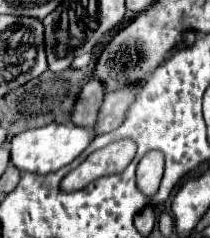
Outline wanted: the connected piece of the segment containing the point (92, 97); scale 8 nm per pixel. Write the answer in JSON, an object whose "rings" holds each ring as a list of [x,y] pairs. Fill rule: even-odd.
{"rings":[[[97,78],[87,80],[87,84],[81,90],[79,102],[75,104],[71,120],[79,126],[95,126],[105,94],[107,94],[107,90],[105,90],[105,84],[101,80],[97,80]]]}

